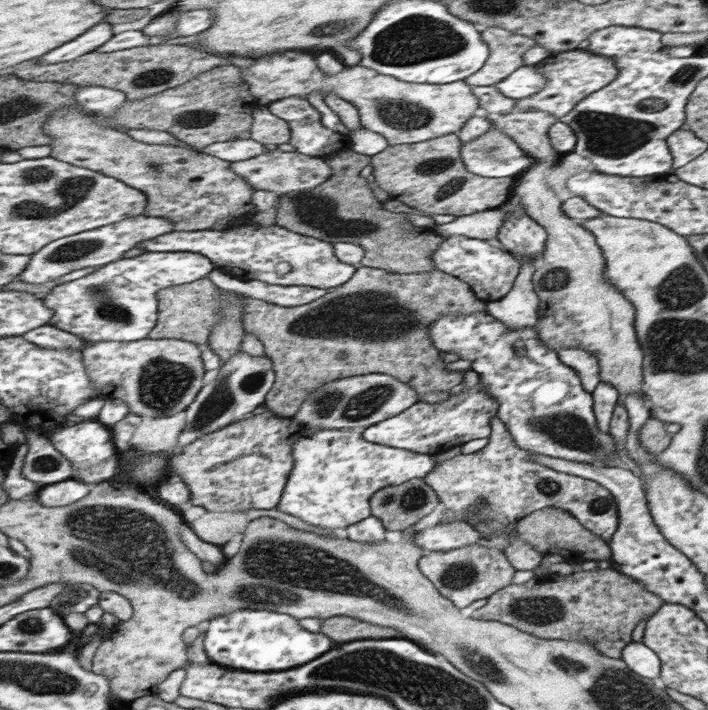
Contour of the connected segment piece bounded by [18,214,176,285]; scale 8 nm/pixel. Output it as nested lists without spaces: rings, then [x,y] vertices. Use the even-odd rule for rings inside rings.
[[[144,214],[138,218],[131,218],[116,224],[108,224],[102,228],[72,235],[57,240],[44,247],[33,255],[30,267],[19,277],[18,280],[30,285],[42,285],[52,283],[70,272],[82,270],[84,268],[104,267],[108,264],[124,259],[126,252],[140,248],[148,240],[158,239],[162,235],[167,235],[176,231],[176,224],[170,218],[160,218],[160,216],[150,216]]]

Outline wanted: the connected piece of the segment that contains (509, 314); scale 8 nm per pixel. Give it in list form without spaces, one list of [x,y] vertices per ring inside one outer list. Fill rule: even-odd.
[[[522,258],[524,264],[511,293],[501,300],[487,302],[487,313],[499,318],[511,330],[535,327],[539,320],[540,300],[534,291],[534,258]]]

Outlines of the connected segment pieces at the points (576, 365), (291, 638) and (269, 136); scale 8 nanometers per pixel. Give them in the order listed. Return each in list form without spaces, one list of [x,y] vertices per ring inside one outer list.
[[[558,347],[560,358],[579,373],[584,389],[594,394],[600,384],[600,364],[594,353],[580,347]]]
[[[238,610],[214,618],[204,636],[204,650],[212,662],[252,672],[272,672],[300,666],[322,656],[330,648],[332,642],[328,636],[300,628],[298,620],[292,616],[264,610]]]
[[[259,105],[254,112],[251,138],[262,144],[286,144],[291,139],[291,130],[286,120],[269,111],[267,105]]]

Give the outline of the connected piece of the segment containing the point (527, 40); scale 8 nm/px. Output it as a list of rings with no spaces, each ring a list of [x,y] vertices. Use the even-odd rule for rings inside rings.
[[[498,27],[483,28],[482,36],[490,46],[490,58],[481,71],[465,79],[472,87],[495,85],[504,80],[524,66],[524,53],[536,44],[533,38]]]

